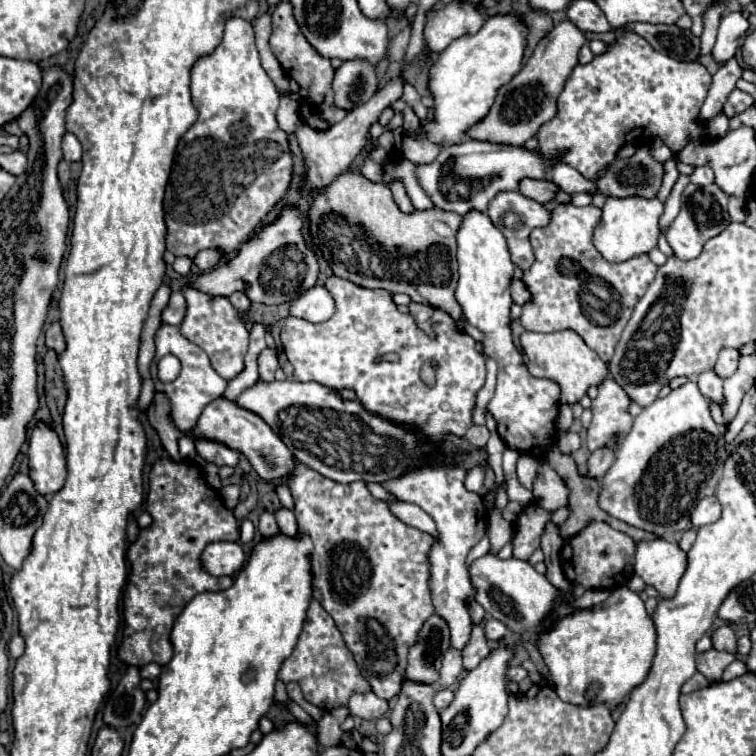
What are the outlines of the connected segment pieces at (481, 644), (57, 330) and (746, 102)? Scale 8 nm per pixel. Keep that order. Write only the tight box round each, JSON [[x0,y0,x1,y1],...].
[[463,618,491,670],[45,322,65,354],[723,88,754,116]]

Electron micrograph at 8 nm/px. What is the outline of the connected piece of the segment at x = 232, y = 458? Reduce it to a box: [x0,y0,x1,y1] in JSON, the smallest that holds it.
[195,438,239,466]

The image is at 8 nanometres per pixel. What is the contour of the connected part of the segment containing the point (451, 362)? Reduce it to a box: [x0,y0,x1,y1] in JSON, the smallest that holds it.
[281,274,487,438]

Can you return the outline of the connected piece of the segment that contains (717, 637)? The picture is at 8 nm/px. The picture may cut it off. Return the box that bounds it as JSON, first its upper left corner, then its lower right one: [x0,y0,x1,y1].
[711,626,737,652]

